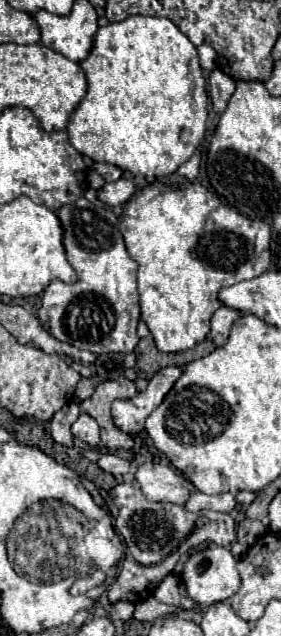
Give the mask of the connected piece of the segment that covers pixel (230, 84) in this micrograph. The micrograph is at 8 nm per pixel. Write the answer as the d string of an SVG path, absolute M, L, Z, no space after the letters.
M214 70L210 74L210 78L208 78L208 94L210 94L212 108L214 108L216 114L224 112L228 98L234 94L234 88L236 88L236 82L230 76L226 76L224 72Z

